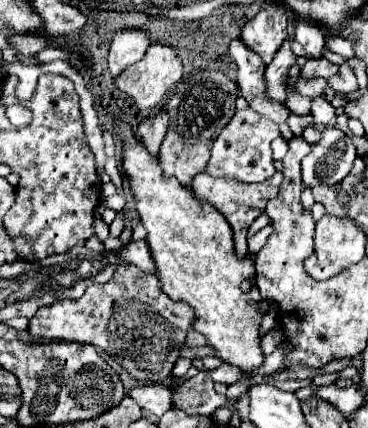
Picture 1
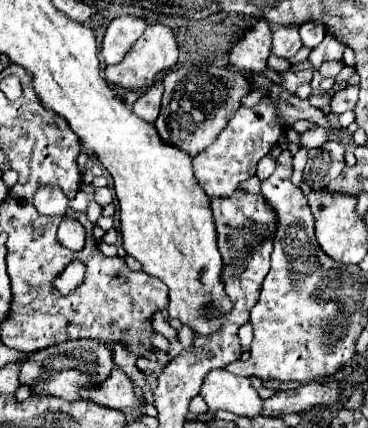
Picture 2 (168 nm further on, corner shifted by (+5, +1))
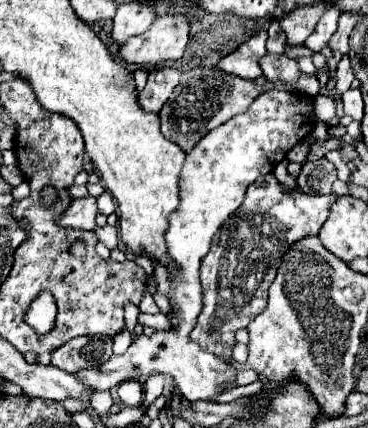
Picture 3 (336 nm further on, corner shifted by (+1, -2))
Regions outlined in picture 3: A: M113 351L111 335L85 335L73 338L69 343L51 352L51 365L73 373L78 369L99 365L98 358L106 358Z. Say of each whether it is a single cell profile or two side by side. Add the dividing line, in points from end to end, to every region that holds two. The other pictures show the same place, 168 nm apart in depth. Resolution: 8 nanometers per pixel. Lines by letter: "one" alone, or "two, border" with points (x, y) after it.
A: one

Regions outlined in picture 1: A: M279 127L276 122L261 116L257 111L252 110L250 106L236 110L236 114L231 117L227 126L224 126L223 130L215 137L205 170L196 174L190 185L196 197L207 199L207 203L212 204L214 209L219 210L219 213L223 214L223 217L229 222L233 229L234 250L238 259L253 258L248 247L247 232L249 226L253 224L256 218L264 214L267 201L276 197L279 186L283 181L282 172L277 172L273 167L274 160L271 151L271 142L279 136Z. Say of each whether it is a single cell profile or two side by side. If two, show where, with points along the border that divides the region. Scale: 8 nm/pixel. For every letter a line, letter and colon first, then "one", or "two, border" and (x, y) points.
A: two, border (204, 170), (213, 177), (234, 177), (244, 182), (266, 180), (275, 170)

